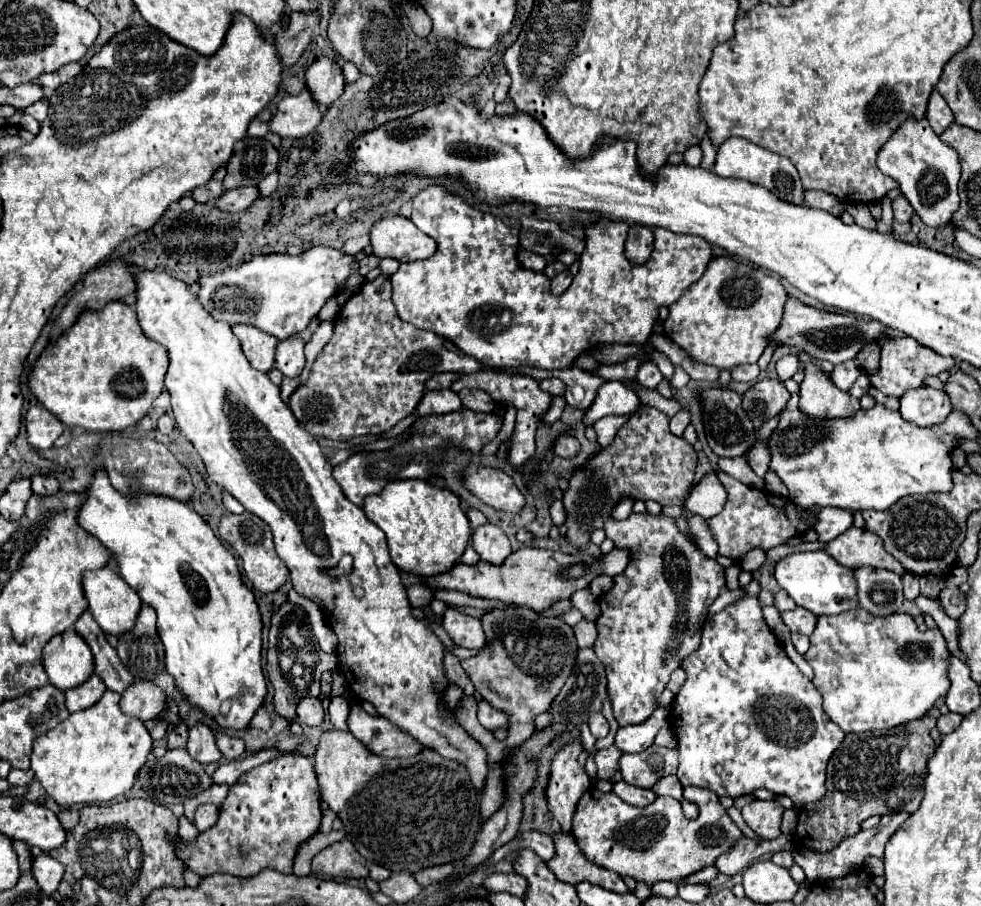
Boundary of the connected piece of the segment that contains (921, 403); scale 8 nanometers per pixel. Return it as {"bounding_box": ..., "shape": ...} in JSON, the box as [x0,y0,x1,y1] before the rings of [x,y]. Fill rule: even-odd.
{"bounding_box":[900,388,952,426],"shape":[[[924,388],[924,390],[910,390],[900,398],[900,414],[906,422],[918,426],[932,426],[944,422],[944,418],[952,412],[950,398],[946,392]]]}

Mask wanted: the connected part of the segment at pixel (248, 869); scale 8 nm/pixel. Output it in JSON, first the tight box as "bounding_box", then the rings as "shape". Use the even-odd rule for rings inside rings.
{"bounding_box":[170,752,322,878],"shape":[[[300,752],[282,754],[238,778],[220,806],[218,822],[210,830],[200,832],[190,842],[172,836],[170,844],[176,856],[198,876],[224,872],[250,878],[264,868],[292,874],[298,846],[318,832],[322,820],[320,800],[320,786],[310,758]]]}

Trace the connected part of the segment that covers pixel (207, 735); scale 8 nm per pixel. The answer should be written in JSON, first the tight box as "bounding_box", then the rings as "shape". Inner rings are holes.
{"bounding_box":[186,724,222,764],"shape":[[[196,724],[190,730],[190,738],[188,738],[188,746],[186,746],[188,754],[198,760],[200,764],[214,764],[222,758],[218,746],[216,746],[216,738],[214,732],[206,726],[206,724]]]}

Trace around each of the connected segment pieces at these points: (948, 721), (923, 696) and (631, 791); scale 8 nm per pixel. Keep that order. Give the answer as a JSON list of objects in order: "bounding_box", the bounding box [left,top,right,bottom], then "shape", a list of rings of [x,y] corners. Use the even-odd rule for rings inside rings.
[{"bounding_box":[936,714,962,736],"shape":[[[944,714],[944,716],[940,716],[938,718],[938,724],[936,724],[936,728],[938,728],[938,732],[944,736],[944,734],[950,734],[950,732],[954,732],[958,726],[960,726],[960,722],[962,722],[962,716],[960,714]]]},{"bounding_box":[804,608,950,732],"shape":[[[856,608],[836,616],[820,616],[804,658],[814,668],[812,682],[824,698],[824,712],[844,732],[896,728],[916,718],[924,718],[934,702],[944,698],[950,688],[948,646],[942,632],[938,628],[920,632],[912,616],[902,612],[890,616],[872,616],[864,608]]]},{"bounding_box":[612,780,656,806],"shape":[[[620,780],[620,782],[614,782],[614,788],[612,788],[624,802],[632,804],[632,806],[648,806],[654,802],[656,794],[652,790],[644,790],[644,788],[638,788],[638,786],[630,786],[628,782]]]}]

